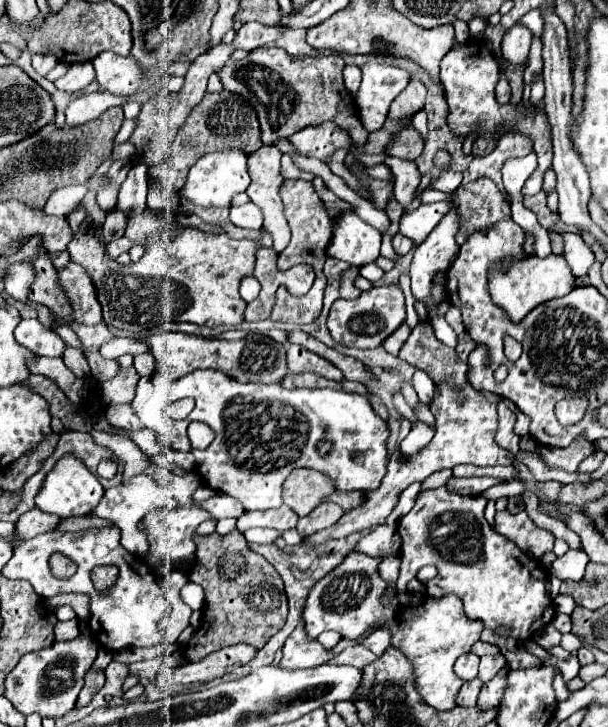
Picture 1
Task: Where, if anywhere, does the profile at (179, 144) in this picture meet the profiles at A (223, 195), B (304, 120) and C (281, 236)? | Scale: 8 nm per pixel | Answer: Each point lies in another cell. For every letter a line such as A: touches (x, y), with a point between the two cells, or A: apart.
A: touches (208, 153)
B: touches (252, 106)
C: touches (255, 149)

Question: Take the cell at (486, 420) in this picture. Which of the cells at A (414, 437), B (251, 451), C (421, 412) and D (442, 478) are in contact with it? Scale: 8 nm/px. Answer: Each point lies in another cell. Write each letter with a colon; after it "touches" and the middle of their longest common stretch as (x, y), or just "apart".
A: touches (419, 450)
B: touches (383, 478)
C: touches (433, 416)
D: touches (436, 471)

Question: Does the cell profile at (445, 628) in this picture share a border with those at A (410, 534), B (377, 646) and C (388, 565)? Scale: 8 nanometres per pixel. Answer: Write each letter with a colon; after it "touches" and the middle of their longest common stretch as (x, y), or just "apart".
A: touches (462, 605)
B: touches (389, 632)
C: touches (381, 576)

